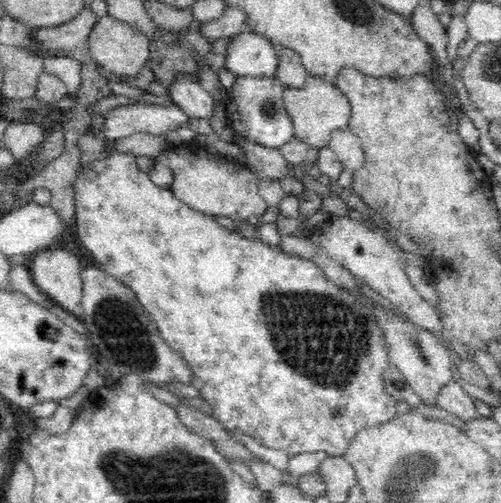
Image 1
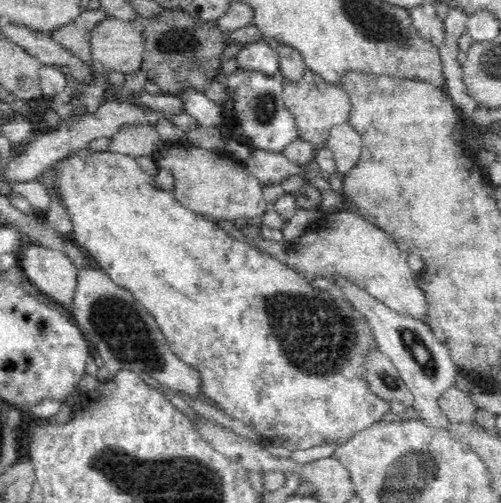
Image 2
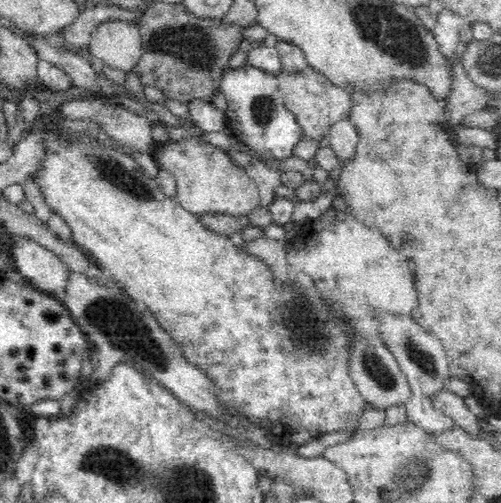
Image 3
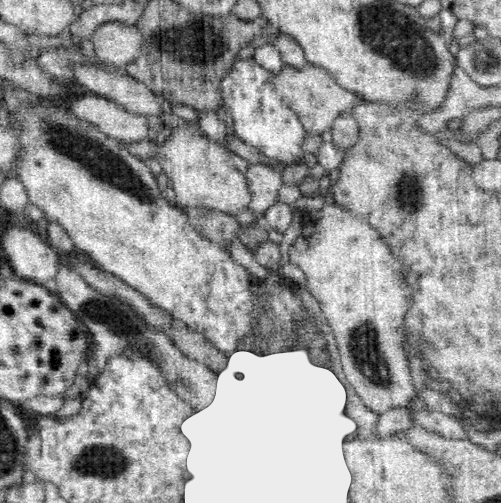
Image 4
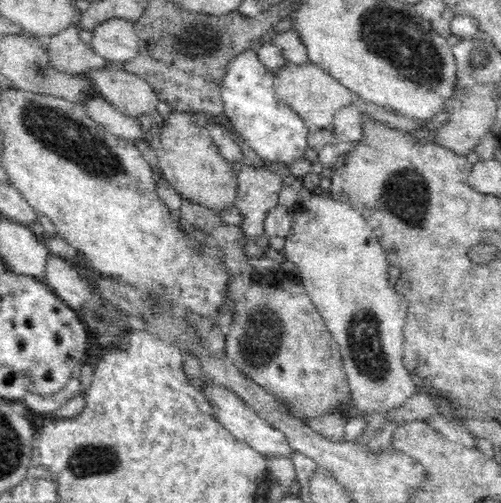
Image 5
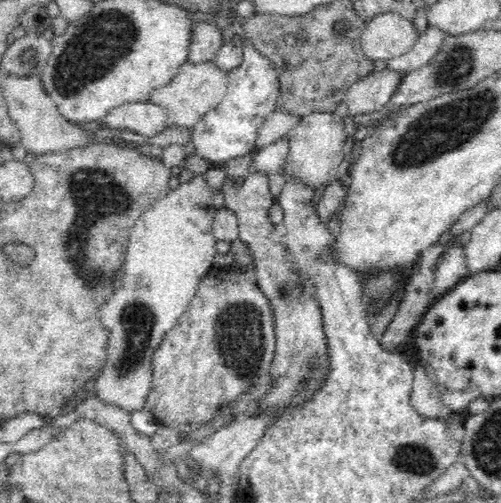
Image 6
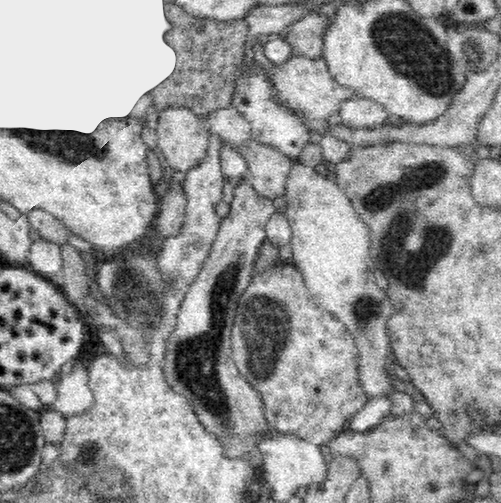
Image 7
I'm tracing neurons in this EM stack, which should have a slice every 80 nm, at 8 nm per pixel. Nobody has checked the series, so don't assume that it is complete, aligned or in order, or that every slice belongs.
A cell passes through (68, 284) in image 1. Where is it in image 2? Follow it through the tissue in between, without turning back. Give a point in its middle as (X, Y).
(54, 274)

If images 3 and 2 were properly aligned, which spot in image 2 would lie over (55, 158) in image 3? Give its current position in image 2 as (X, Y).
(55, 158)

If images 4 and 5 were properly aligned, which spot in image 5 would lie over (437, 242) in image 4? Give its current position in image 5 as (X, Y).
(437, 242)

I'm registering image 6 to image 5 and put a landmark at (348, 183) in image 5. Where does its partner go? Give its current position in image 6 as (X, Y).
(152, 183)

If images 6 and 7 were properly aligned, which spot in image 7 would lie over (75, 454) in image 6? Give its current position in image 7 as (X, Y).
(429, 451)

